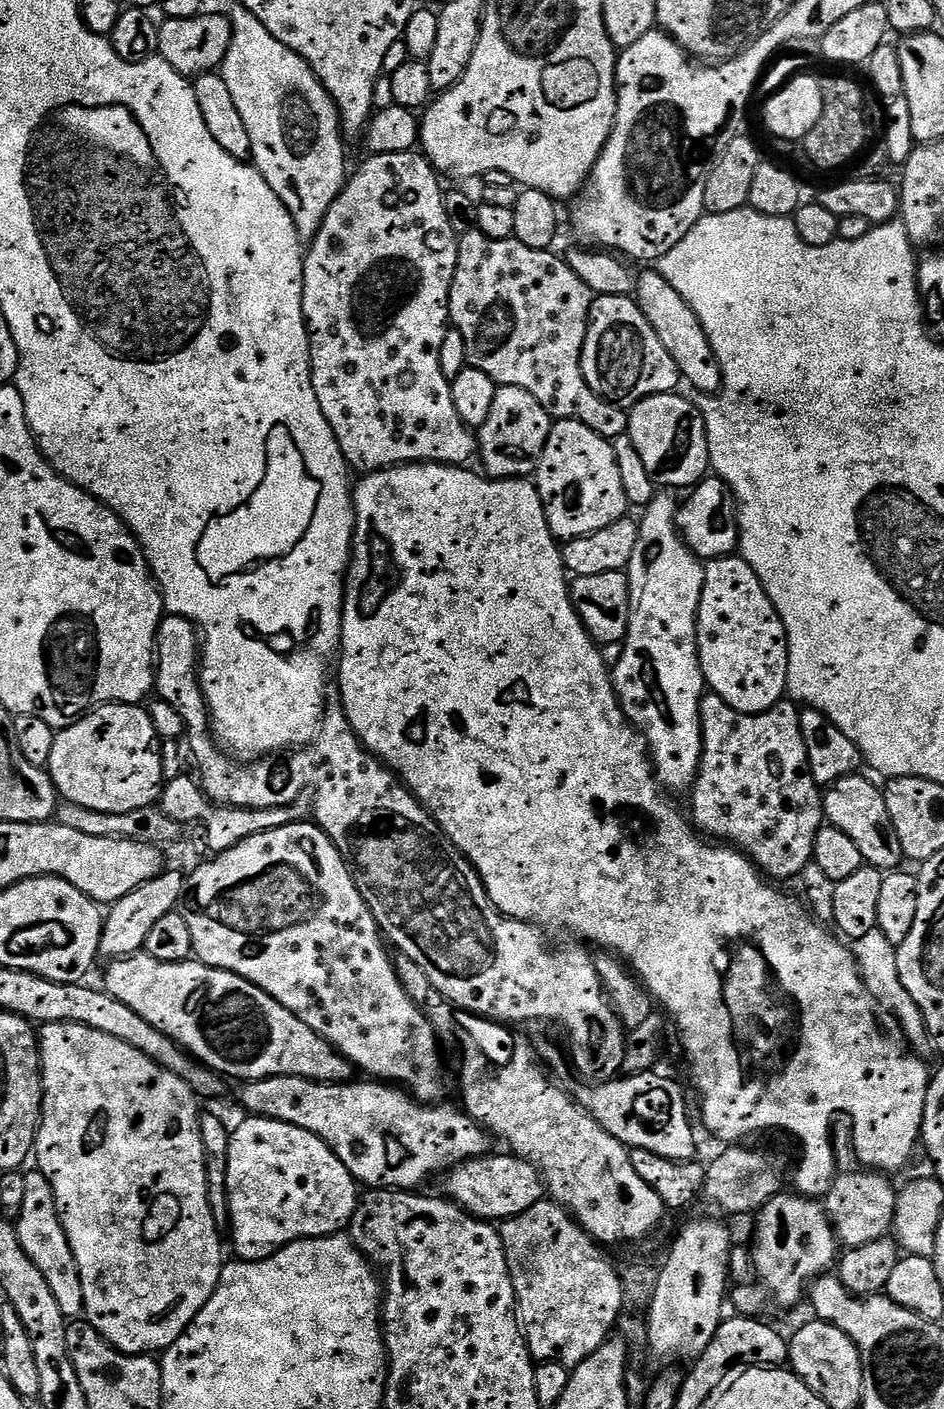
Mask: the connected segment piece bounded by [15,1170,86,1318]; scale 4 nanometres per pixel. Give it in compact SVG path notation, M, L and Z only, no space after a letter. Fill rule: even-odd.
M39 1170L29 1171L26 1175L26 1194L22 1197L22 1210L15 1225L18 1238L22 1242L22 1250L26 1250L34 1266L42 1270L42 1278L46 1278L46 1282L50 1285L62 1314L69 1318L83 1317L86 1309L78 1262L70 1250L66 1230L62 1230L54 1190Z

